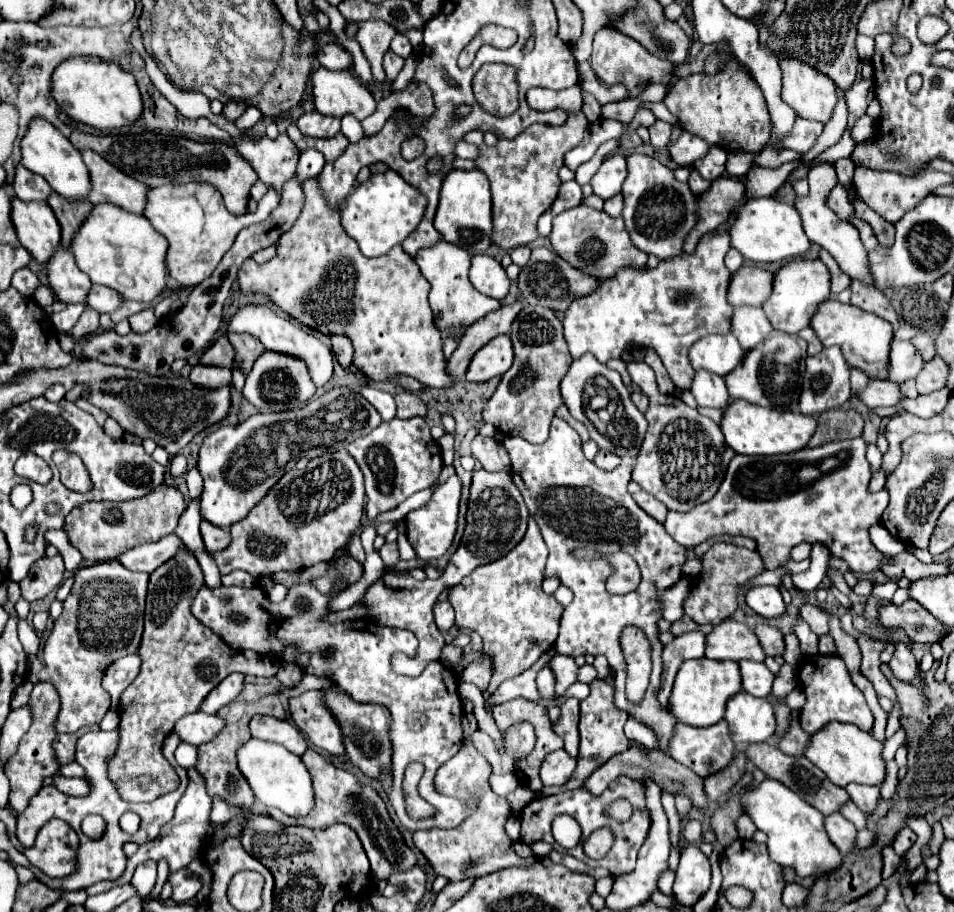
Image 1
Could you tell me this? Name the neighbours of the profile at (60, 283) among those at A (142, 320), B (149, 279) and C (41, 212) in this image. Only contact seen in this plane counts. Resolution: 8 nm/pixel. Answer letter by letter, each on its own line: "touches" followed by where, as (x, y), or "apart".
A: apart
B: touches (79, 267)
C: touches (51, 255)

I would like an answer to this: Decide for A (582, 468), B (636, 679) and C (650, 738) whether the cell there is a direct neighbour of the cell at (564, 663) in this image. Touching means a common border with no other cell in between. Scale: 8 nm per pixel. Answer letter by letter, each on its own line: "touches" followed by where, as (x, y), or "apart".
A: touches (567, 655)
B: apart
C: apart

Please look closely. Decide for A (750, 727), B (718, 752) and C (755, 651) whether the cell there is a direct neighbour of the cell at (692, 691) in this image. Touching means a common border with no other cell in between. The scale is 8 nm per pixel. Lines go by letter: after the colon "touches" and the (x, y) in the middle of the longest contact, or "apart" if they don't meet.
A: touches (727, 701)
B: touches (699, 727)
C: touches (720, 659)

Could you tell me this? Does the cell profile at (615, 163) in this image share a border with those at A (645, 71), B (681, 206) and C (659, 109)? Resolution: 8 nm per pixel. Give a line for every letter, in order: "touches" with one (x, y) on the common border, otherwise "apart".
A: apart
B: touches (626, 174)
C: apart

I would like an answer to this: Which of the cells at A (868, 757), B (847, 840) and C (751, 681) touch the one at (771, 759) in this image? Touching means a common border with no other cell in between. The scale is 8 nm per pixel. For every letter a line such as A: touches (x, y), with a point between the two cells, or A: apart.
A: touches (826, 776)
B: touches (831, 813)
C: apart

